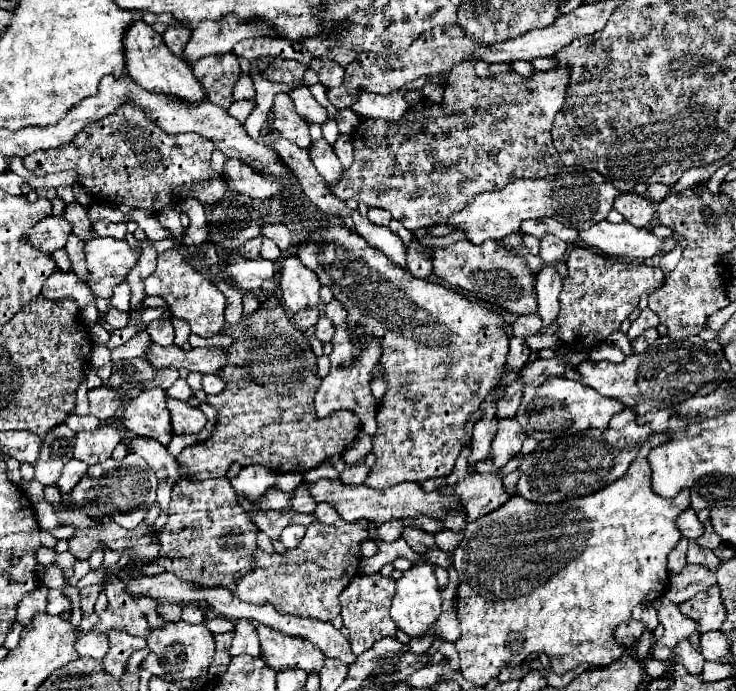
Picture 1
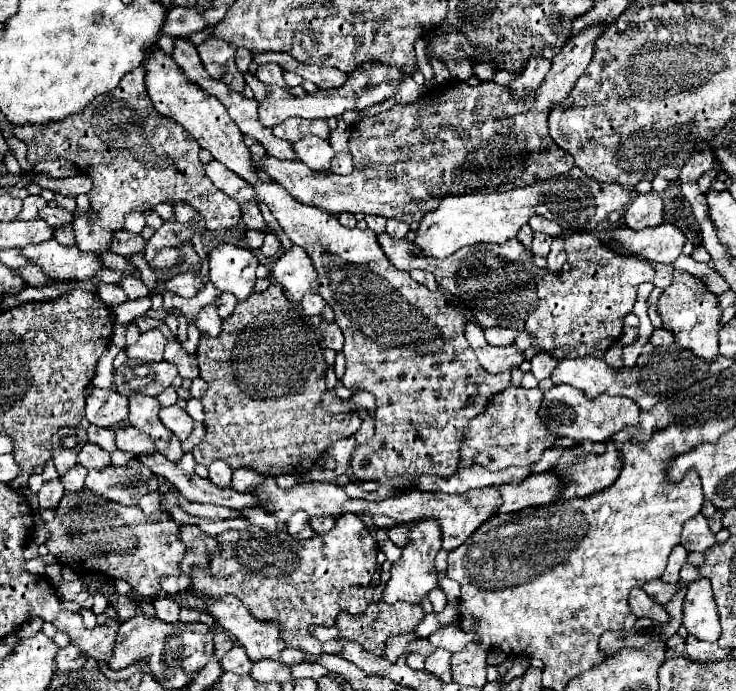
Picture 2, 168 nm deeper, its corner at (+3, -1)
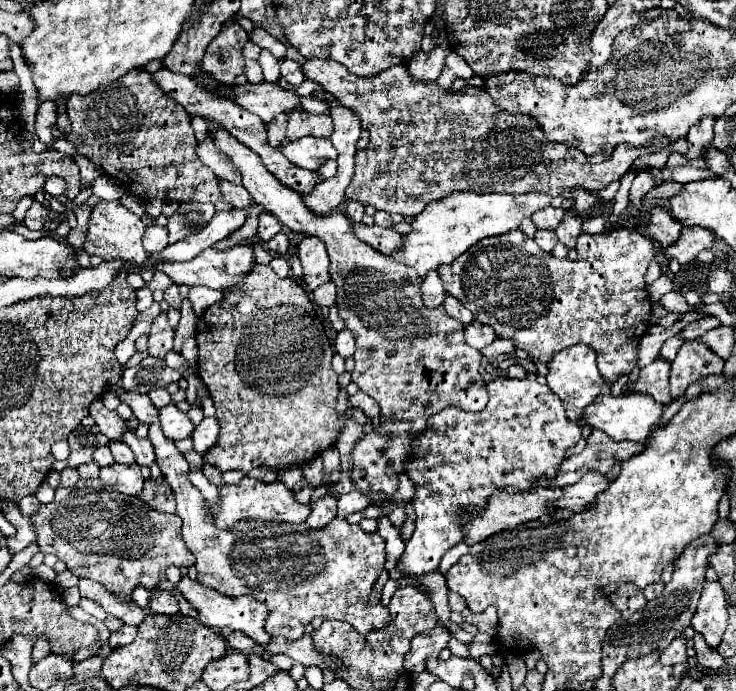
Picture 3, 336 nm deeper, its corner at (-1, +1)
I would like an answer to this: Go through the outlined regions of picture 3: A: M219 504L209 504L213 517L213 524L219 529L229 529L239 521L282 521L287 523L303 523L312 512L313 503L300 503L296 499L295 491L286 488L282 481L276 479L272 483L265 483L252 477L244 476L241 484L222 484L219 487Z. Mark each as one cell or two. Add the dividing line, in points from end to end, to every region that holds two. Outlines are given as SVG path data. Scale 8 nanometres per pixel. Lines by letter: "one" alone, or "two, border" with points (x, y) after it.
A: one

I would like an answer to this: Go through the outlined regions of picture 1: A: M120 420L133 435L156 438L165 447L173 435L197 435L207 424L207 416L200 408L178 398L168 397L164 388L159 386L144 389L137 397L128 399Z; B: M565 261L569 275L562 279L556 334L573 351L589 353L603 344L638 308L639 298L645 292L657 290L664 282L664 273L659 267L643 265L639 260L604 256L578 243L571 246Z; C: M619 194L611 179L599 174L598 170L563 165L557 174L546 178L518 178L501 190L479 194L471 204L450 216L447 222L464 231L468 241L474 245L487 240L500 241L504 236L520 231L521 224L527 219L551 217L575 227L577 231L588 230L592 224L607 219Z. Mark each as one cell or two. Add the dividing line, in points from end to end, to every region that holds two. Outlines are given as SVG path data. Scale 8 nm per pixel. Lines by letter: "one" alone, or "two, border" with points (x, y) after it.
A: two, border (167, 396), (165, 398), (165, 407), (169, 414), (171, 431), (174, 434)
B: one
C: one

